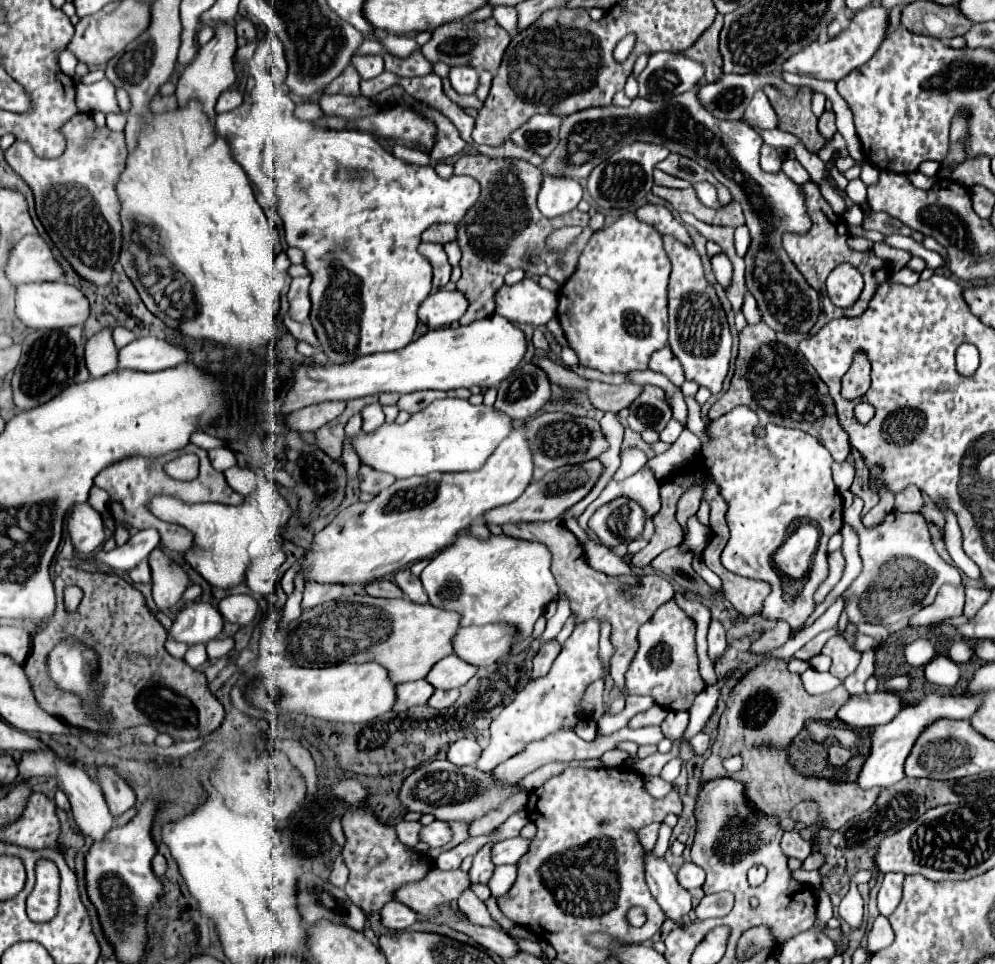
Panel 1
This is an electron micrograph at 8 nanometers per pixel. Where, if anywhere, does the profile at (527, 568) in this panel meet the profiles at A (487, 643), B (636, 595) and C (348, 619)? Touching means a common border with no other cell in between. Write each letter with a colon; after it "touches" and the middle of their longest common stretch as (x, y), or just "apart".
A: touches (494, 623)
B: touches (547, 549)
C: touches (448, 610)

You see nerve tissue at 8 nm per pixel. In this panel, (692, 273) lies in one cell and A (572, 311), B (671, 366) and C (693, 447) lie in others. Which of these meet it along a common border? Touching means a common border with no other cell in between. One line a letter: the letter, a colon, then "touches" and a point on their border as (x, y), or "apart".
A: touches (667, 256)
B: touches (678, 360)
C: apart

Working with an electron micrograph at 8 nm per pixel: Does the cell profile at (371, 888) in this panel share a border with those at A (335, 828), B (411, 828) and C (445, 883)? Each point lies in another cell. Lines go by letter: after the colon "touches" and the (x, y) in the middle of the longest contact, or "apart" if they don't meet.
A: touches (343, 832)
B: touches (399, 840)
C: touches (412, 881)

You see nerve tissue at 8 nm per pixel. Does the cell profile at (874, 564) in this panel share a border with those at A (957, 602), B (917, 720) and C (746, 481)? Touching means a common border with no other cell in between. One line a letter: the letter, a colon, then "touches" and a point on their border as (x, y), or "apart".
A: touches (933, 600)
B: apart
C: touches (842, 516)

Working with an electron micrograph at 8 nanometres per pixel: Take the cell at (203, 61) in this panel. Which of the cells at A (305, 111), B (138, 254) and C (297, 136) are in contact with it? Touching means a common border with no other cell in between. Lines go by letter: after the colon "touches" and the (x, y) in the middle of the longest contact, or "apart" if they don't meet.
A: apart
B: touches (201, 107)
C: apart

